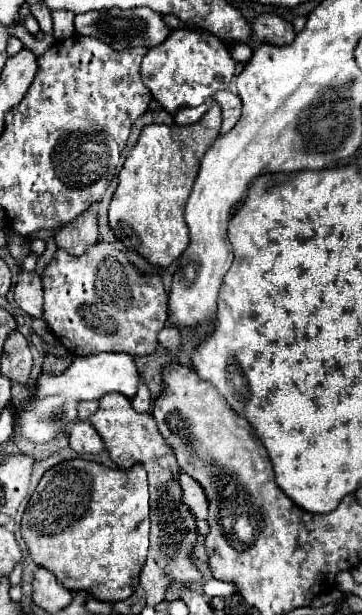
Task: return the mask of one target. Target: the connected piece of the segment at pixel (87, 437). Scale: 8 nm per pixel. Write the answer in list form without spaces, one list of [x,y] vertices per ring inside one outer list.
[[[76,421],[70,427],[68,437],[70,437],[70,447],[78,453],[102,453],[104,451],[102,437],[86,421]]]

